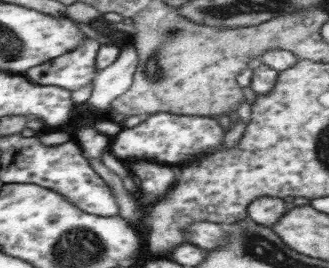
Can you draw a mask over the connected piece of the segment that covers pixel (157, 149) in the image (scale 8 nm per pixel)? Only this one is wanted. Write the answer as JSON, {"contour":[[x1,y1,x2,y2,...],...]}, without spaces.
{"contour":[[152,113,134,128,126,128,118,132,110,144,110,152,116,158,122,158,124,162,128,162,127,166,130,161,148,160,148,162,170,164,177,168,186,160,192,162,202,154,210,154,212,150,216,150,222,145,222,135,222,127,213,117]]}

